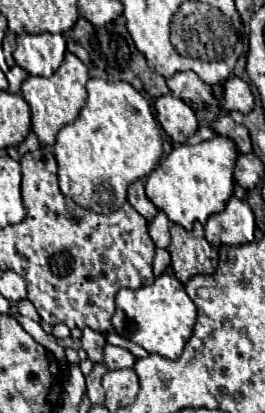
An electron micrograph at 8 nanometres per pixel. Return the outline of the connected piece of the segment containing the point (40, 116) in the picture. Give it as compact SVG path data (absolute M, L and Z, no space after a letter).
M66 53L58 71L54 71L50 77L28 77L22 83L22 97L32 109L32 129L42 145L54 145L58 131L78 117L86 101L88 77L88 67L76 55Z

